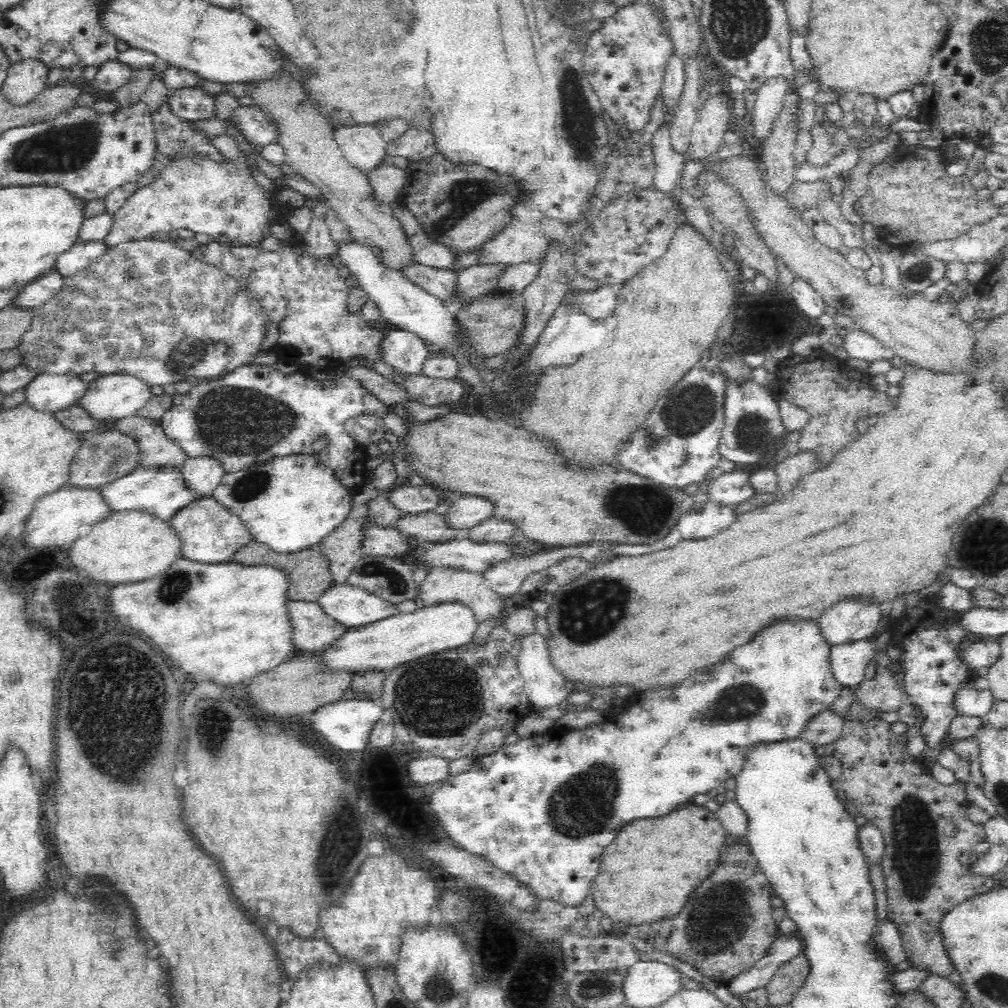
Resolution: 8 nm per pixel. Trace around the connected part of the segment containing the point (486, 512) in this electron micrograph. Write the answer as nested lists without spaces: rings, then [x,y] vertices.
[[[458,495],[443,517],[452,528],[470,530],[492,518],[494,511],[495,504],[482,496]]]

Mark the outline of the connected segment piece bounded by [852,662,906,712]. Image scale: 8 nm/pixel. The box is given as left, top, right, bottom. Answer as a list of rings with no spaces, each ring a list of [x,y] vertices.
[[[886,662],[878,667],[872,678],[865,678],[856,688],[852,689],[858,702],[866,708],[879,710],[879,712],[896,712],[906,700],[900,692],[896,675],[888,670]]]

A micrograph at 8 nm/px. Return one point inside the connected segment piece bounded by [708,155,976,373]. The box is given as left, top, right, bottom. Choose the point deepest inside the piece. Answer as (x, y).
(900, 323)

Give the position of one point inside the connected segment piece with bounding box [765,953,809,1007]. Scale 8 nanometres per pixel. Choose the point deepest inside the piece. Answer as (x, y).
(790, 976)

